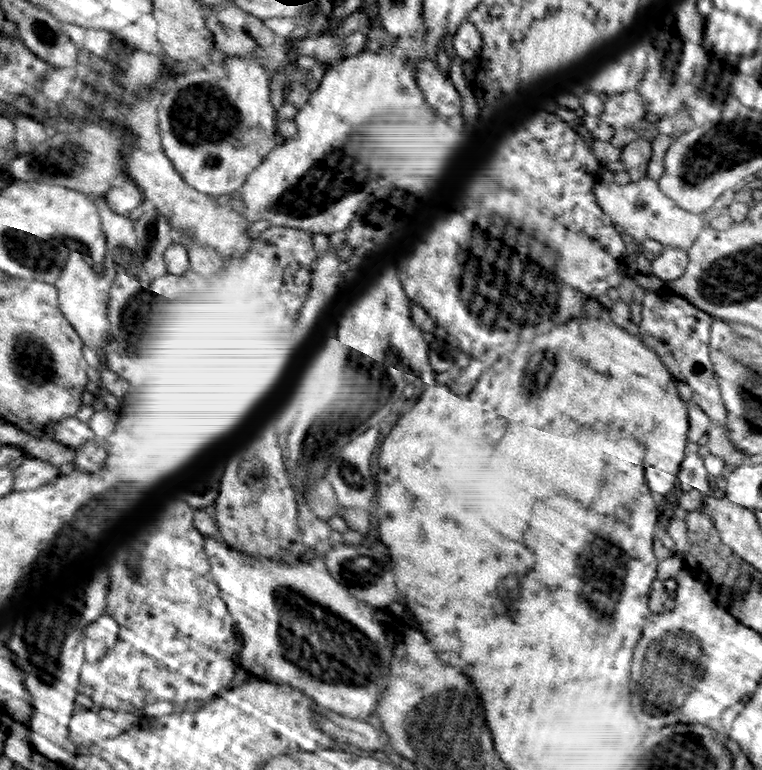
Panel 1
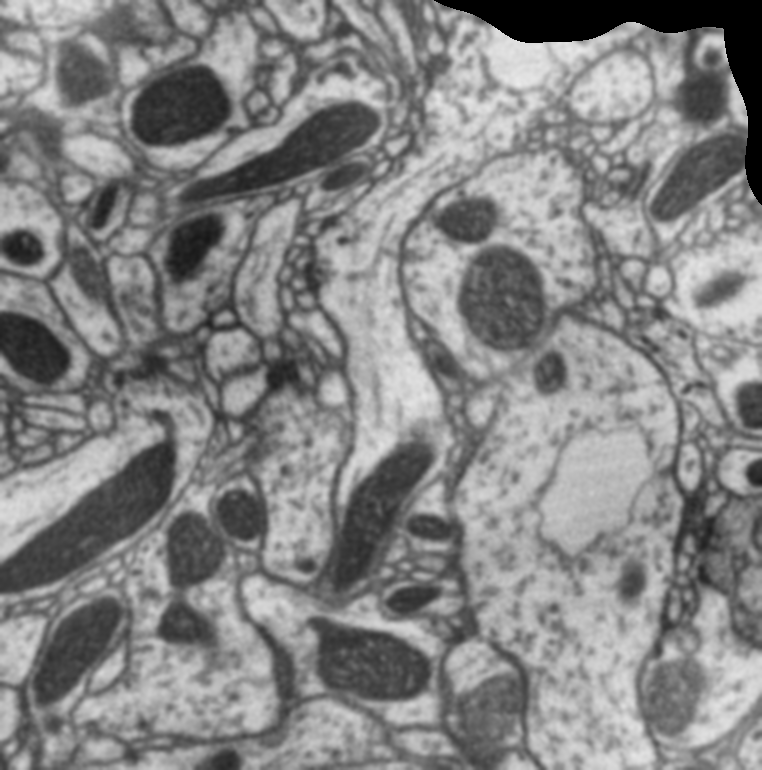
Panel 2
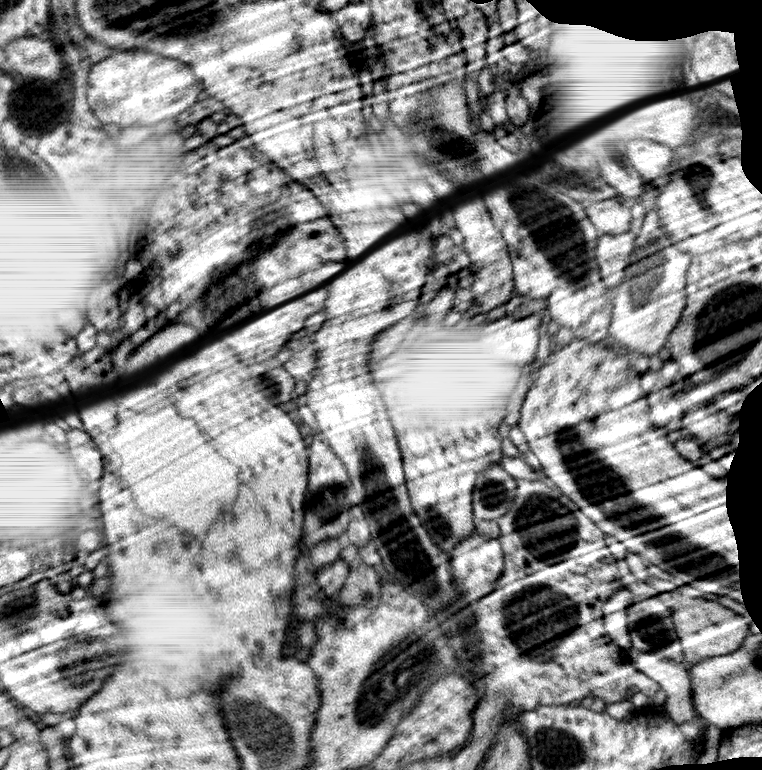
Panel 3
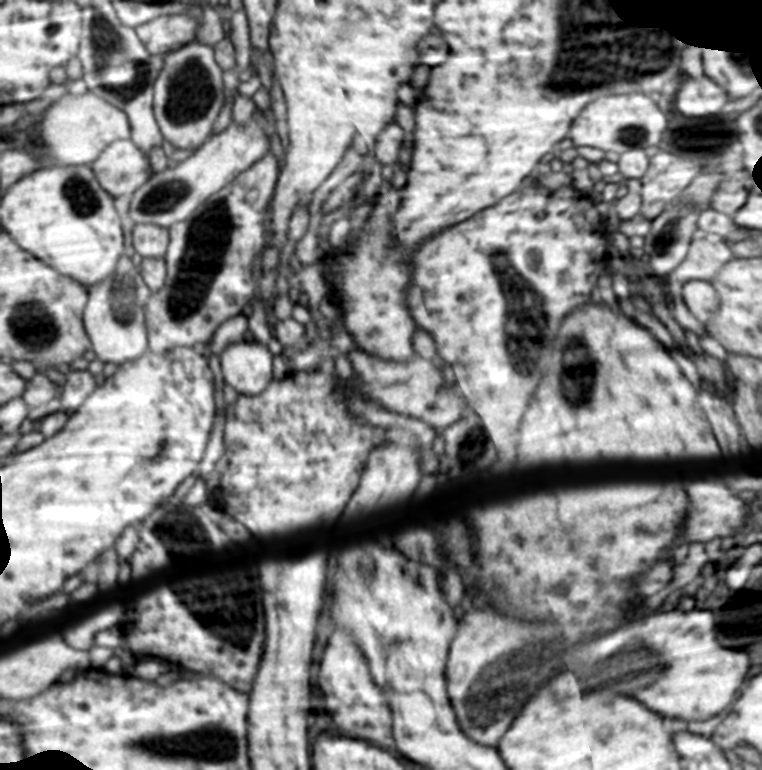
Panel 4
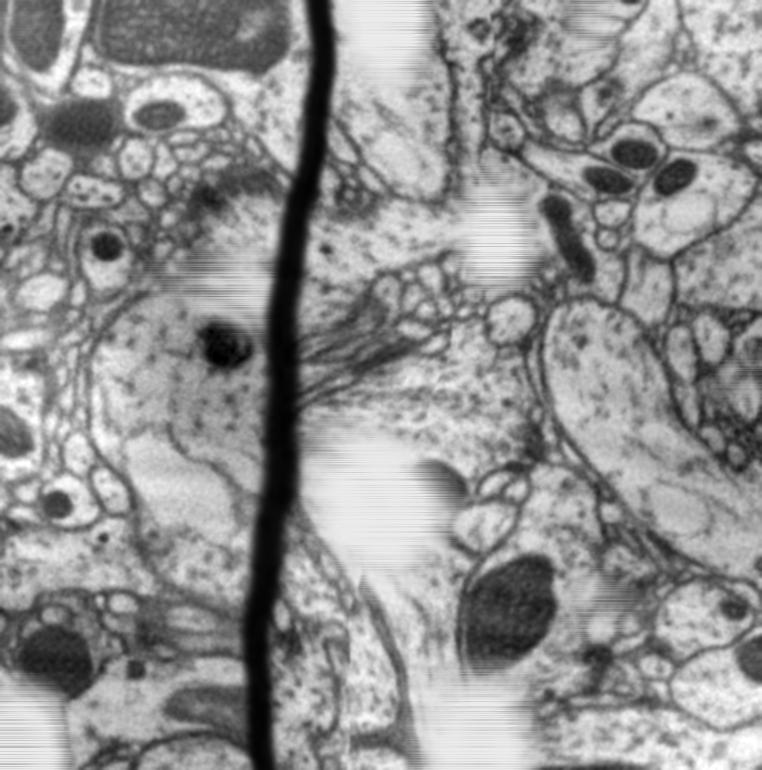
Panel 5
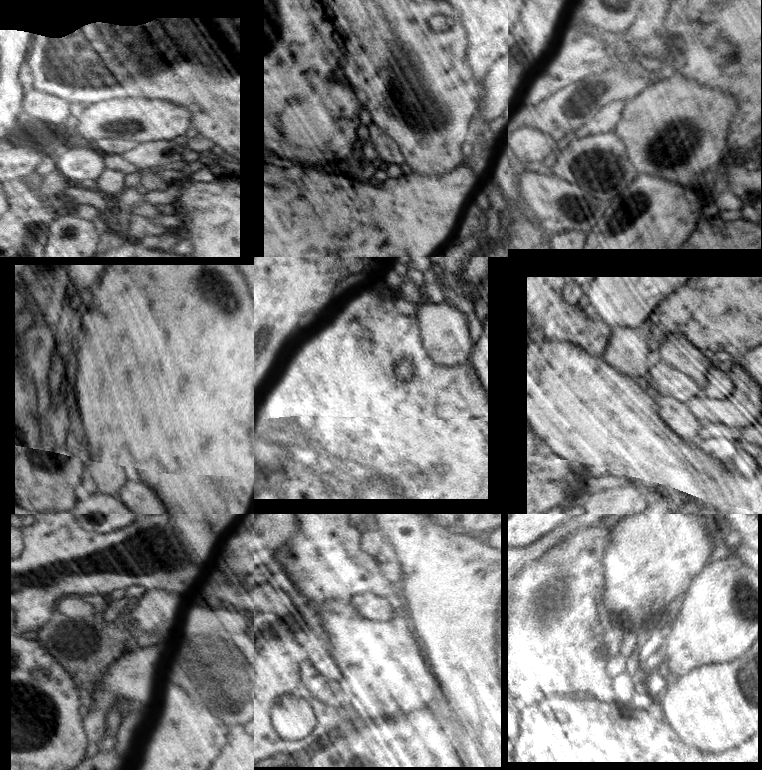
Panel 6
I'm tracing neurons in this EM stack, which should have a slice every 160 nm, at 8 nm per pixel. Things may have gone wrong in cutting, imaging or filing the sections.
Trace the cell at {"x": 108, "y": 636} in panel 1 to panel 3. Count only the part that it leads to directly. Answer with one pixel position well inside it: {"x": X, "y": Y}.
{"x": 615, "y": 612}

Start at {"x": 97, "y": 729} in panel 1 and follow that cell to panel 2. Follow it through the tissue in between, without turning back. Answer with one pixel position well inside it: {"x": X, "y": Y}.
{"x": 99, "y": 749}

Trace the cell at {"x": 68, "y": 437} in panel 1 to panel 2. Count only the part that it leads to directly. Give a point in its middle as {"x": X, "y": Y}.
{"x": 74, "y": 403}

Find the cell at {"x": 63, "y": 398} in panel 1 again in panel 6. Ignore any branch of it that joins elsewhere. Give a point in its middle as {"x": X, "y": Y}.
{"x": 735, "y": 302}

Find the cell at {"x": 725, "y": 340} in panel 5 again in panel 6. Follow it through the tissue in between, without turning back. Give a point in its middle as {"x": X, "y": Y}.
{"x": 680, "y": 353}

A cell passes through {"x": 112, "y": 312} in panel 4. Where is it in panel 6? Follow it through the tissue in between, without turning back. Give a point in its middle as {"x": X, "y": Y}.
{"x": 628, "y": 347}

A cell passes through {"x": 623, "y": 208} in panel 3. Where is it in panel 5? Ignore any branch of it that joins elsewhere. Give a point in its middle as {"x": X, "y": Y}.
{"x": 613, "y": 213}

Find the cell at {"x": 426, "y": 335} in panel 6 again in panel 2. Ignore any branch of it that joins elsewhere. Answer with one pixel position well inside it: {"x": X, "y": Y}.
{"x": 226, "y": 350}

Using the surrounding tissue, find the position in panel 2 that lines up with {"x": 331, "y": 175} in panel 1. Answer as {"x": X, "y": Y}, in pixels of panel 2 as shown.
{"x": 301, "y": 151}

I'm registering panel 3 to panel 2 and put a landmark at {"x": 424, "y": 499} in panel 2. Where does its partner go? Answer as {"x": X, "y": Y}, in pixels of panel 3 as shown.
{"x": 338, "y": 456}

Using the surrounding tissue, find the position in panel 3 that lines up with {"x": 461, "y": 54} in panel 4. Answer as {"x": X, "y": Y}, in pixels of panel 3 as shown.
{"x": 326, "y": 18}

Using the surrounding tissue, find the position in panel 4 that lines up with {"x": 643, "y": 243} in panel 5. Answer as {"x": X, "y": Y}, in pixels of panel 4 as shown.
{"x": 121, "y": 281}

